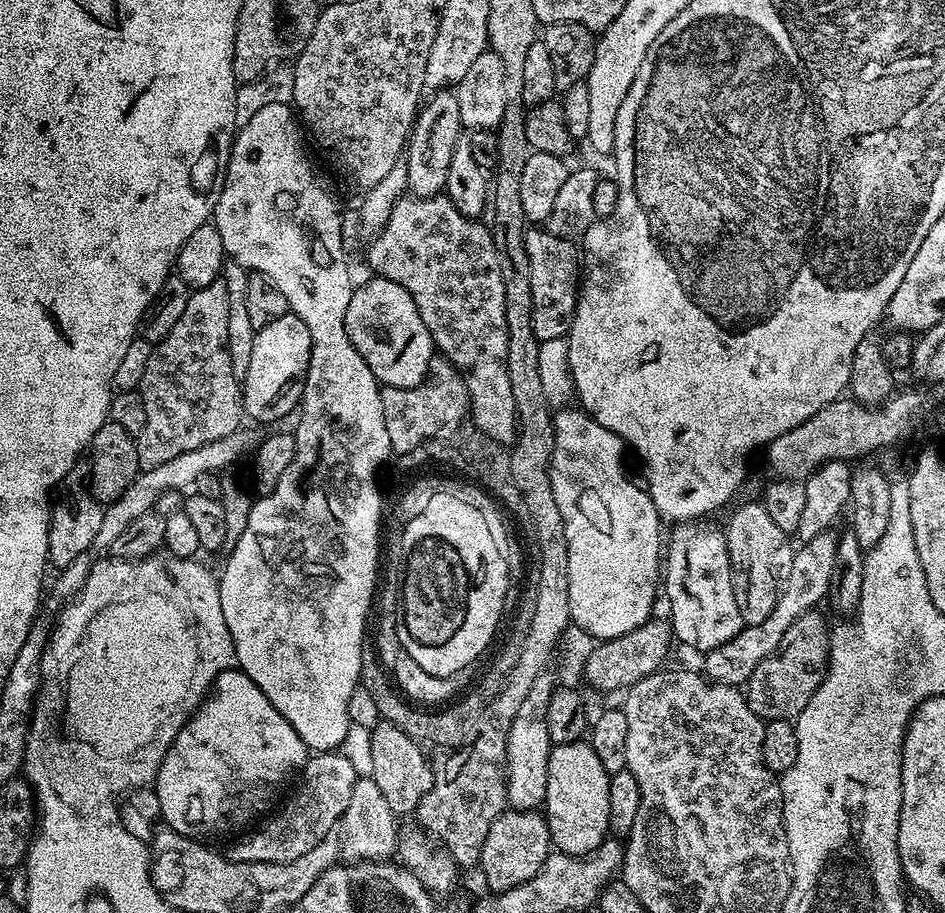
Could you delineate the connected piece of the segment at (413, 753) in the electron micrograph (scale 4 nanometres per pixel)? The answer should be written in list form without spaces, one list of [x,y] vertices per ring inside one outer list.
[[[381,719],[374,725],[370,747],[374,757],[374,770],[372,780],[378,782],[378,790],[382,790],[386,802],[390,802],[390,810],[397,814],[415,813],[416,808],[422,802],[422,798],[432,788],[432,765],[429,757],[419,743],[403,732],[398,726],[394,726],[389,720]]]

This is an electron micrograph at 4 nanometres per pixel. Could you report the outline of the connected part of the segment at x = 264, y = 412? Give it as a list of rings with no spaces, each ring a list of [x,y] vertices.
[[[289,314],[259,329],[254,338],[254,350],[250,353],[250,366],[242,378],[245,413],[264,424],[280,420],[291,412],[293,415],[304,394],[311,353],[310,330],[302,318]]]

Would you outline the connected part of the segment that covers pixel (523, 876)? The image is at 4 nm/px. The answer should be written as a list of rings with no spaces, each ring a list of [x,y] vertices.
[[[506,810],[490,826],[490,834],[486,834],[486,842],[482,846],[482,854],[478,865],[479,871],[484,871],[484,880],[493,893],[505,892],[538,874],[546,862],[548,853],[553,851],[552,835],[548,829],[548,821],[536,810]]]

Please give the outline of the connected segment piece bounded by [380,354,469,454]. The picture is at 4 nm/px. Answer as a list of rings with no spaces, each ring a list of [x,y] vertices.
[[[436,354],[428,368],[423,383],[416,388],[381,387],[382,418],[386,422],[386,434],[390,434],[393,453],[409,452],[414,446],[424,444],[431,436],[437,436],[445,428],[463,421],[469,415],[468,391],[464,378],[453,364]]]

